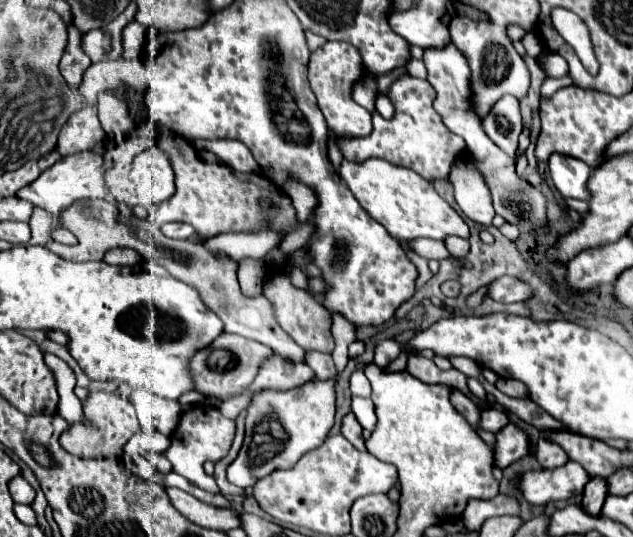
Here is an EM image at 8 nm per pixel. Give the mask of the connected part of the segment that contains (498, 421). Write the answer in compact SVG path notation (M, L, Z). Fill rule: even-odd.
M488 408L488 410L484 410L482 412L482 418L480 418L480 428L484 428L484 430L488 430L488 432L498 432L498 430L502 430L506 424L510 422L510 418L508 418L508 414L504 412L504 410L498 410L498 408Z

